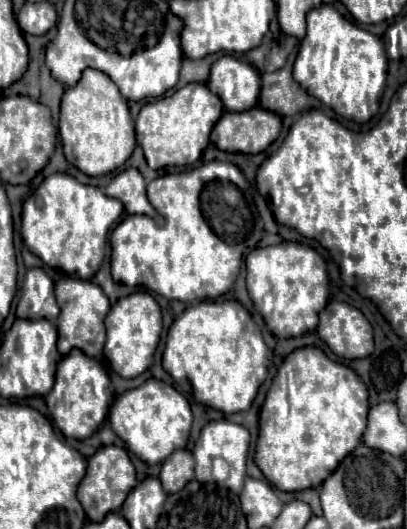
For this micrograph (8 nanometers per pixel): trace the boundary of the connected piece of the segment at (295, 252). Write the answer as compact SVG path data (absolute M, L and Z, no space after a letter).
M278 243L252 249L246 255L246 285L254 307L276 337L298 337L314 331L318 313L328 303L328 273L324 259L302 243Z

